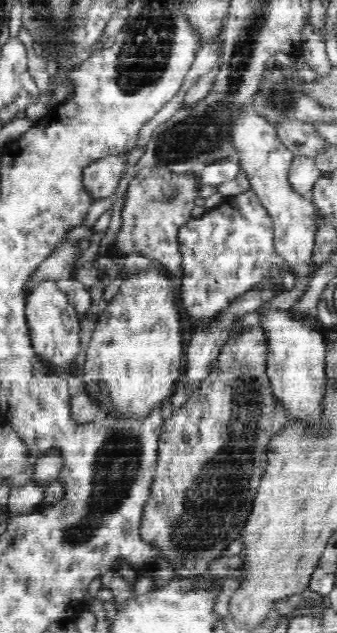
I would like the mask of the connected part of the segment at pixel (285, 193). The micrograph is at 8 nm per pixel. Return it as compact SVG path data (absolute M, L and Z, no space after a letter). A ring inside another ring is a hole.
M252 106L242 107L236 115L236 123L234 123L234 133L232 133L232 144L234 149L239 153L241 158L241 170L247 175L251 190L265 206L270 217L273 219L273 235L275 237L274 244L278 254L288 260L289 270L296 273L297 279L310 277L310 265L312 265L314 239L317 235L317 219L315 218L315 207L310 197L300 196L292 190L289 181L289 172L292 161L295 156L290 152L284 144L279 140L275 125L270 123L266 118L258 116Z

